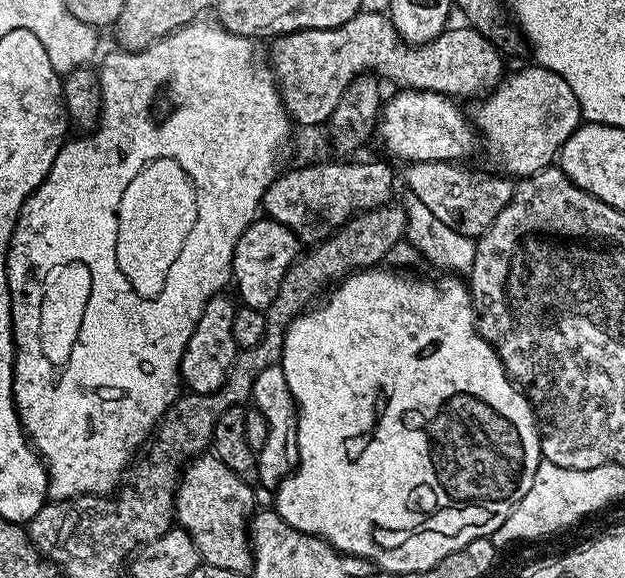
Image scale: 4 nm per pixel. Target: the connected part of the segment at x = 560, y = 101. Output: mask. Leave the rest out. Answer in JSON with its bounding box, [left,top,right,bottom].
[472,65,583,176]

